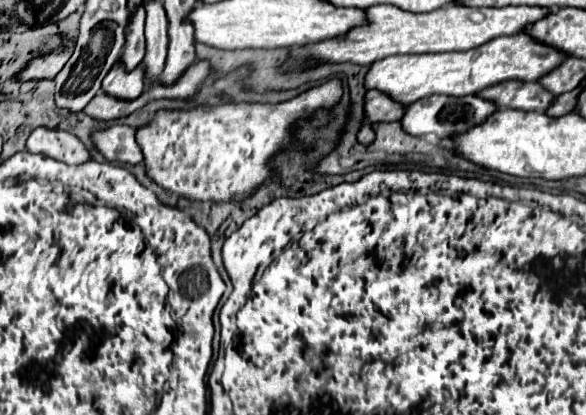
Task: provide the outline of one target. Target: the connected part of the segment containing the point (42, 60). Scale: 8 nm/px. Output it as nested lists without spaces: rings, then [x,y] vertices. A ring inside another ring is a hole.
[[[64,42],[64,46],[66,46],[66,50],[56,50],[56,52],[52,52],[52,54],[48,54],[48,56],[38,56],[38,58],[34,58],[30,64],[28,64],[28,68],[20,74],[20,78],[22,80],[40,80],[40,78],[54,78],[60,70],[62,70],[62,66],[66,64],[66,60],[70,58],[70,54],[72,54],[72,42]]]

